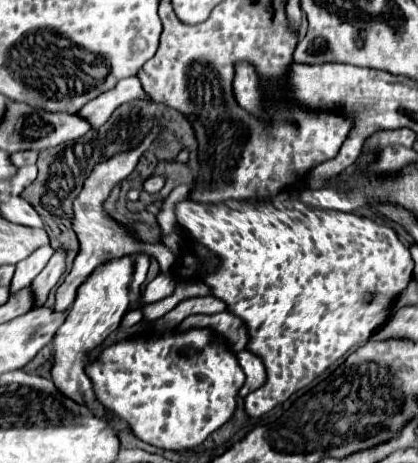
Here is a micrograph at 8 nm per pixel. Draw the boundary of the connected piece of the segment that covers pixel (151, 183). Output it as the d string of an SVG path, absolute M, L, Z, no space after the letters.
M152 175L144 180L143 188L149 194L156 194L161 191L165 185L166 178L163 175Z

